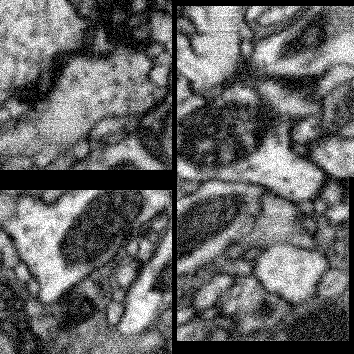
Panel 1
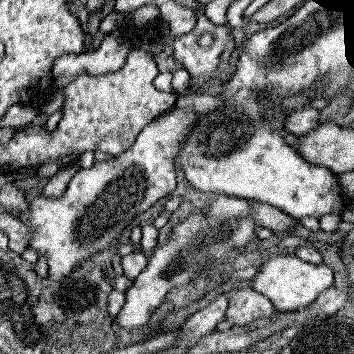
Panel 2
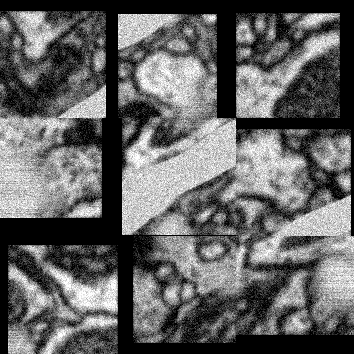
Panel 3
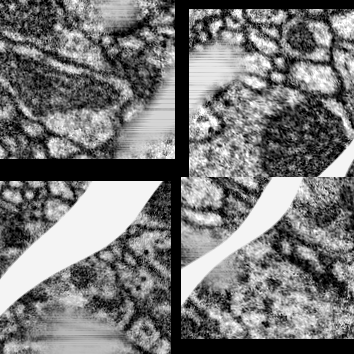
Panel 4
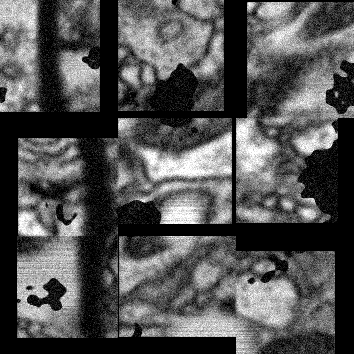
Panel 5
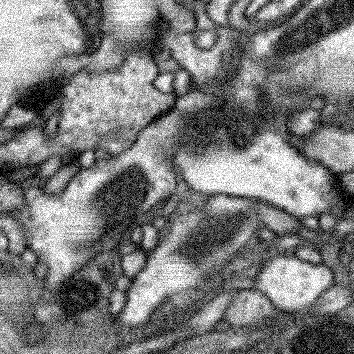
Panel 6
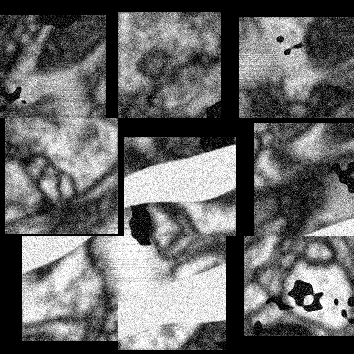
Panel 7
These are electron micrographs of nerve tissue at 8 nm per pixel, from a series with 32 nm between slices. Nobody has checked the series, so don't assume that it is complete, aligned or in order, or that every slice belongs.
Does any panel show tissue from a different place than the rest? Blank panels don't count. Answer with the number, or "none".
4

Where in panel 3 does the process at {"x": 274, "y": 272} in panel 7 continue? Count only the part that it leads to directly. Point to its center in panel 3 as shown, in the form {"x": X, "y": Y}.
{"x": 122, "y": 70}

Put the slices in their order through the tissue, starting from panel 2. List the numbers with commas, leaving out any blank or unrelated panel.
2, 6, 1, 3, 5, 7

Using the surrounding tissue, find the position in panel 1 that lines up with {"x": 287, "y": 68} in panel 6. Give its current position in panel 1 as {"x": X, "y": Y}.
{"x": 286, "y": 74}

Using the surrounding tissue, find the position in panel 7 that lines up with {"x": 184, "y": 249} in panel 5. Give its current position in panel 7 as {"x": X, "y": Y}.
{"x": 92, "y": 63}

